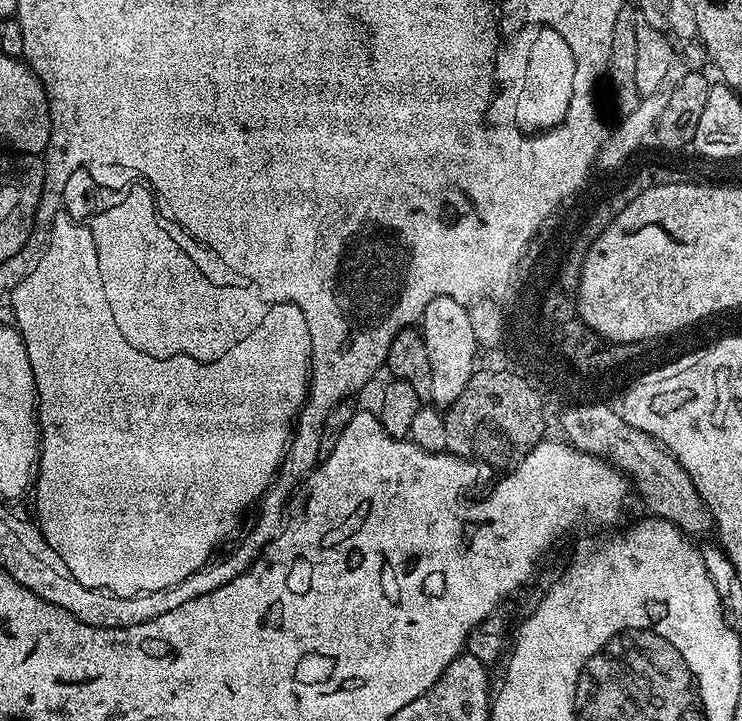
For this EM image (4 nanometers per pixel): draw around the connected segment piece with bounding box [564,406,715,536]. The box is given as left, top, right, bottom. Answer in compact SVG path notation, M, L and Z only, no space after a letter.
M576 408L564 414L564 426L572 436L569 444L586 453L608 460L628 475L653 517L669 520L689 536L704 534L715 525L713 512L676 457L646 432L630 426L622 416L616 418L605 408Z

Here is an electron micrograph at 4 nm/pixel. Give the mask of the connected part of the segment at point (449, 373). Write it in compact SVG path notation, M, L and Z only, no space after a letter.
M439 296L426 306L422 317L422 331L426 342L426 354L430 358L430 372L434 374L430 385L431 403L444 410L453 404L466 390L473 372L478 368L478 356L472 352L472 332L464 312L460 311L460 302L449 296Z

